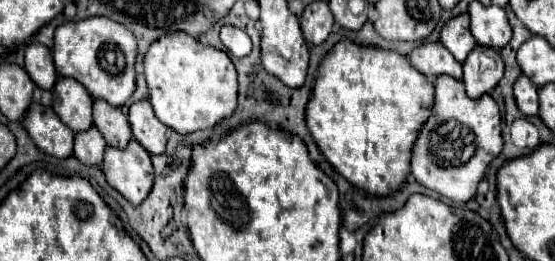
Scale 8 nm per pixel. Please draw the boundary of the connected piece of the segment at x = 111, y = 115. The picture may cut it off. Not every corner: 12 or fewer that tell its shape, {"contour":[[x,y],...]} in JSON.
{"contour":[[93,103],[95,127],[109,147],[125,149],[131,135],[121,109]]}

